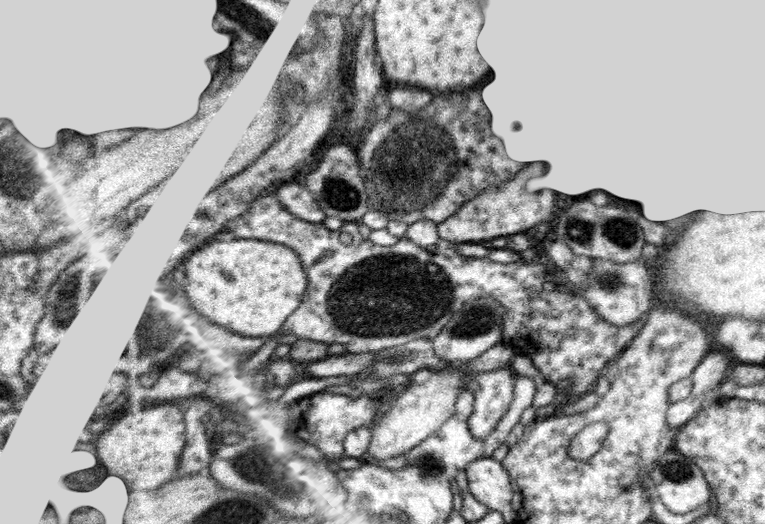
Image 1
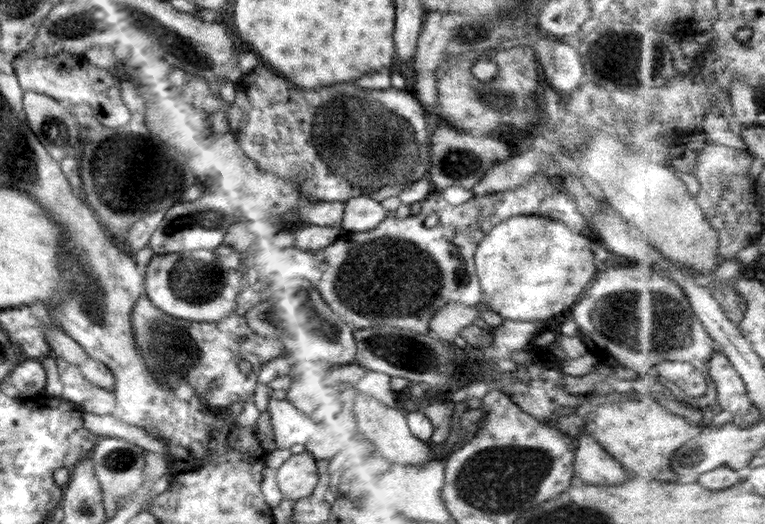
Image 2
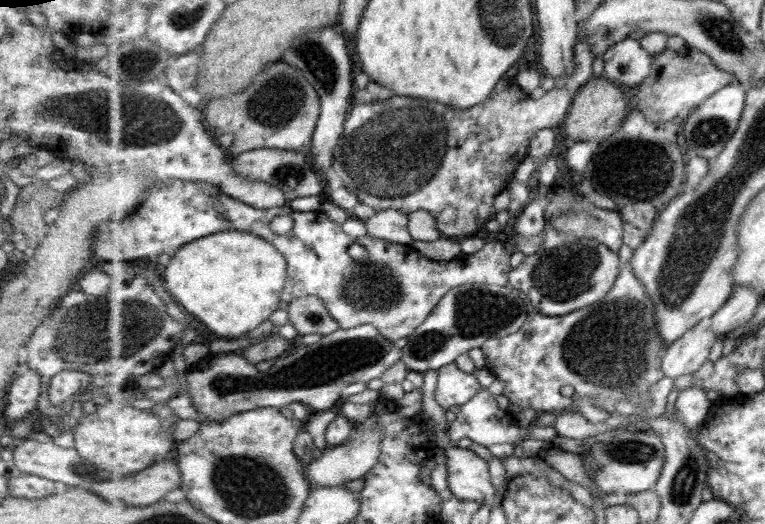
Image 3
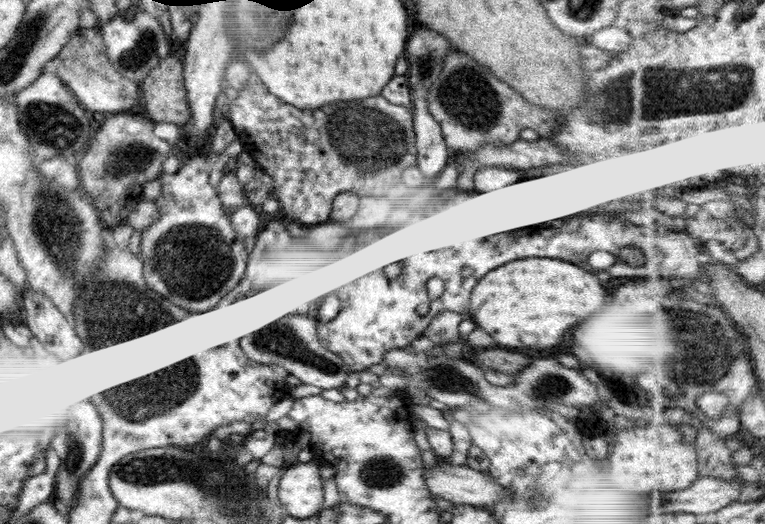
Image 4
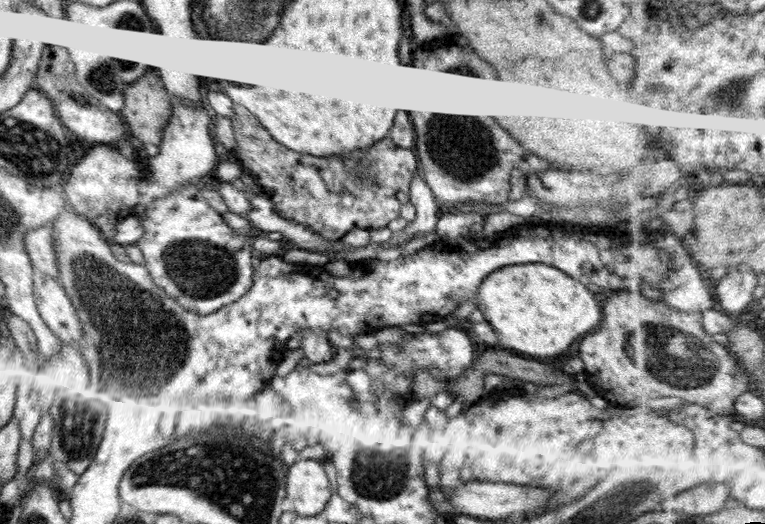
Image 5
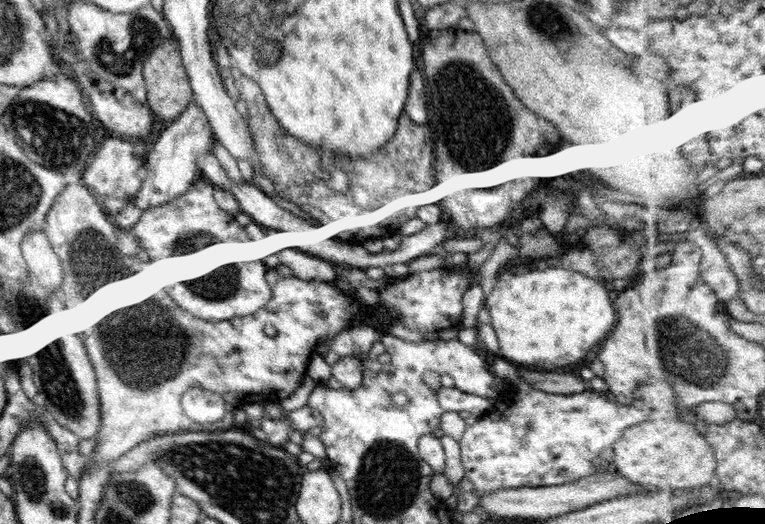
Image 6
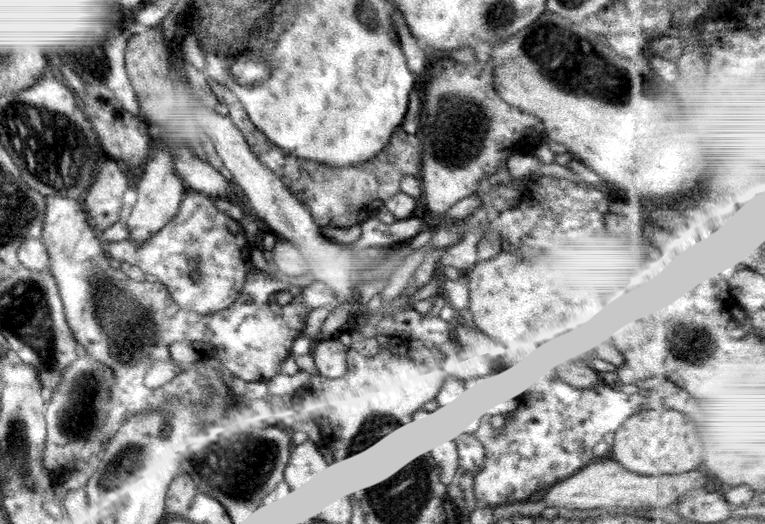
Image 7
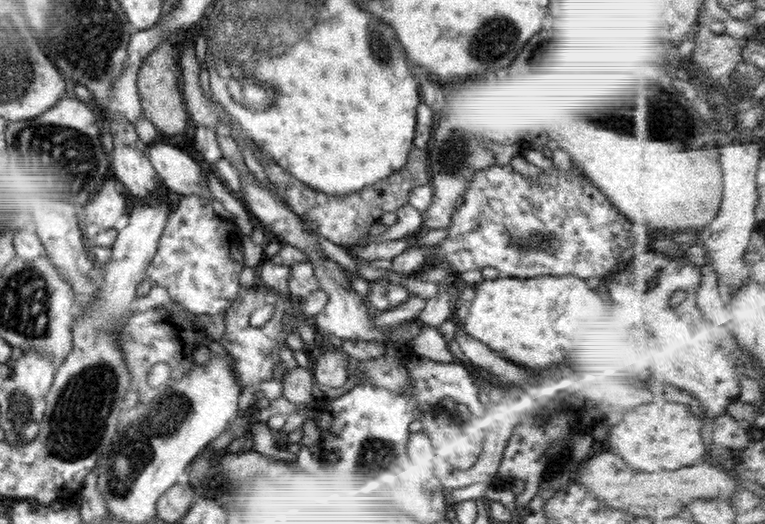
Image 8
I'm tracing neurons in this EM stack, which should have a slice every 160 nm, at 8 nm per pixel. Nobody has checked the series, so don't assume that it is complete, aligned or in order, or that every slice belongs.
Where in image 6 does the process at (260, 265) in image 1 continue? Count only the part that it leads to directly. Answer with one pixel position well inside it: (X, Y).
(553, 317)

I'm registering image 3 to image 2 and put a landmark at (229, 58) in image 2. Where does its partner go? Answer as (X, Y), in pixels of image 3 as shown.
(531, 65)

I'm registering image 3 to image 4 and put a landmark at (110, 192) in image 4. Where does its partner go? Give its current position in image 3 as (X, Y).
(647, 203)

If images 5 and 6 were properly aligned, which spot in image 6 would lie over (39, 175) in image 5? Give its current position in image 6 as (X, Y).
(60, 154)

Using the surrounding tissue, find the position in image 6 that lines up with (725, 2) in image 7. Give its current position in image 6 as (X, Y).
(735, 0)

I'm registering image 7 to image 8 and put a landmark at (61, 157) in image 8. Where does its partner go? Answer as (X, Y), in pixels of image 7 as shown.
(60, 150)

